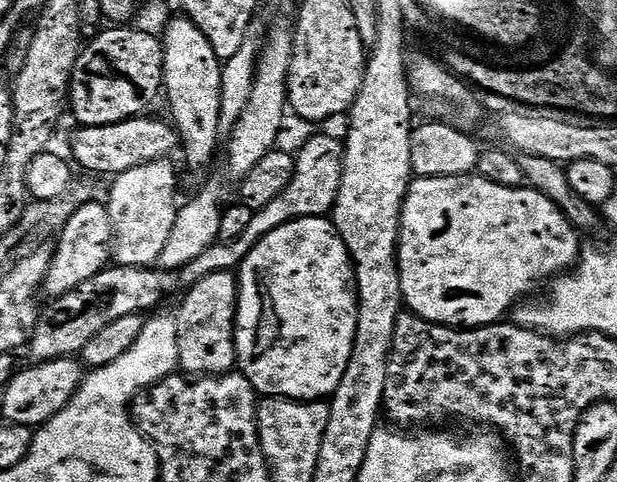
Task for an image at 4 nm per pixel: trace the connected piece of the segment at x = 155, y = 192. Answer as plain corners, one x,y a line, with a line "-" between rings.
165,159
134,167
119,173
111,183
110,200
107,199
106,205
114,227
112,256
121,267
149,268
157,265
160,254
164,254
180,207
176,190
178,178
172,163

